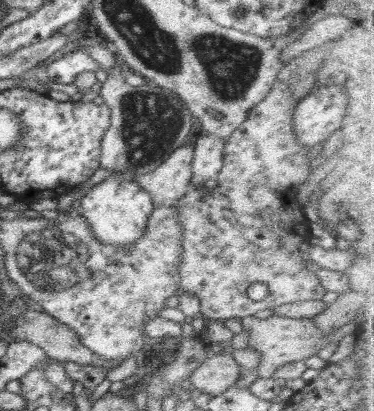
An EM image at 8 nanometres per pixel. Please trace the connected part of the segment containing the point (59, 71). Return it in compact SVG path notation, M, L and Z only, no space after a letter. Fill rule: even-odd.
M75 49L74 51L64 54L58 60L53 61L47 66L47 77L52 83L66 83L70 85L74 83L74 79L82 71L93 71L98 69L99 63L96 62L86 51L83 49Z

